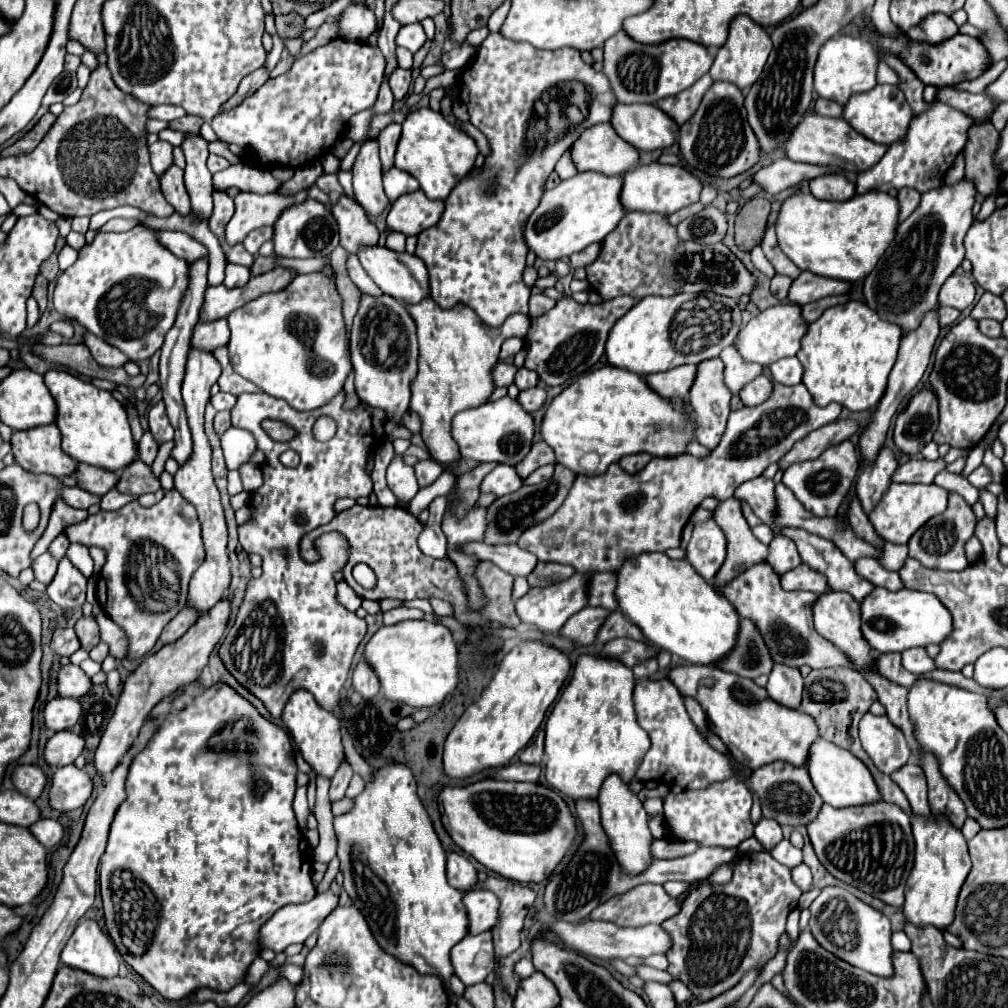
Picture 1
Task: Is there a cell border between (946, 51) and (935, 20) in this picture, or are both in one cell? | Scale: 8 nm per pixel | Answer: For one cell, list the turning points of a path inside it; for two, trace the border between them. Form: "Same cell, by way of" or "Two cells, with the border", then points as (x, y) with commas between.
Two cells, with the border (907, 40), (938, 46), (941, 42), (945, 42), (945, 40), (949, 40), (949, 38), (959, 33)

